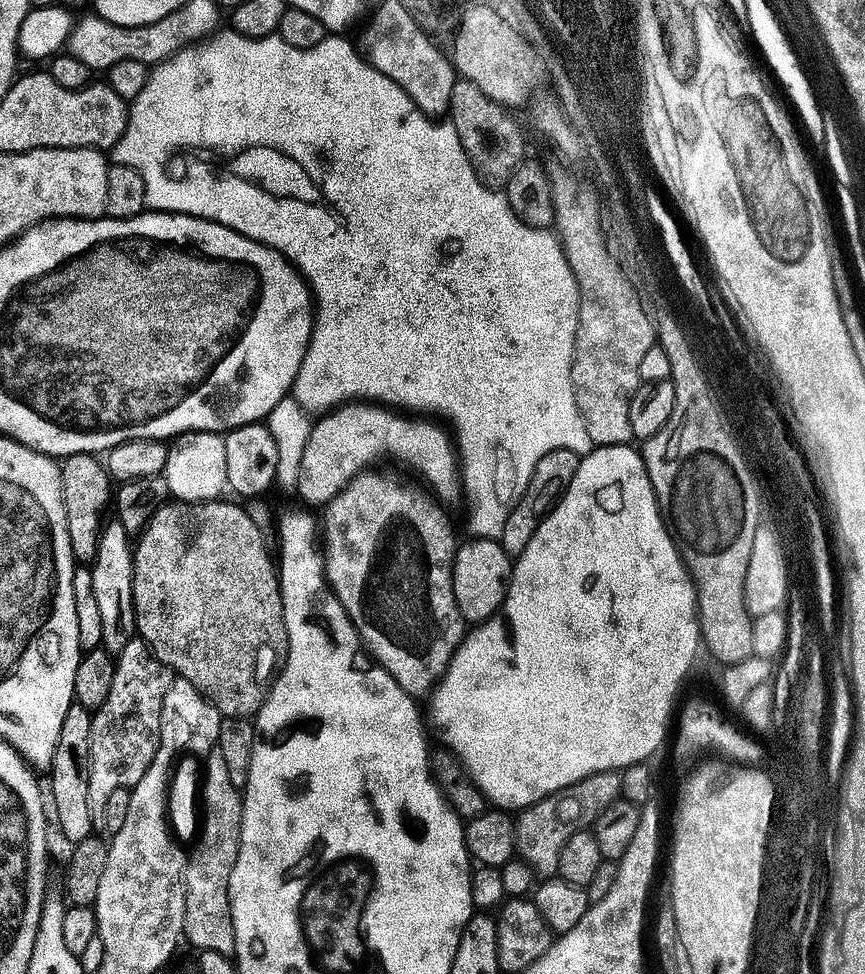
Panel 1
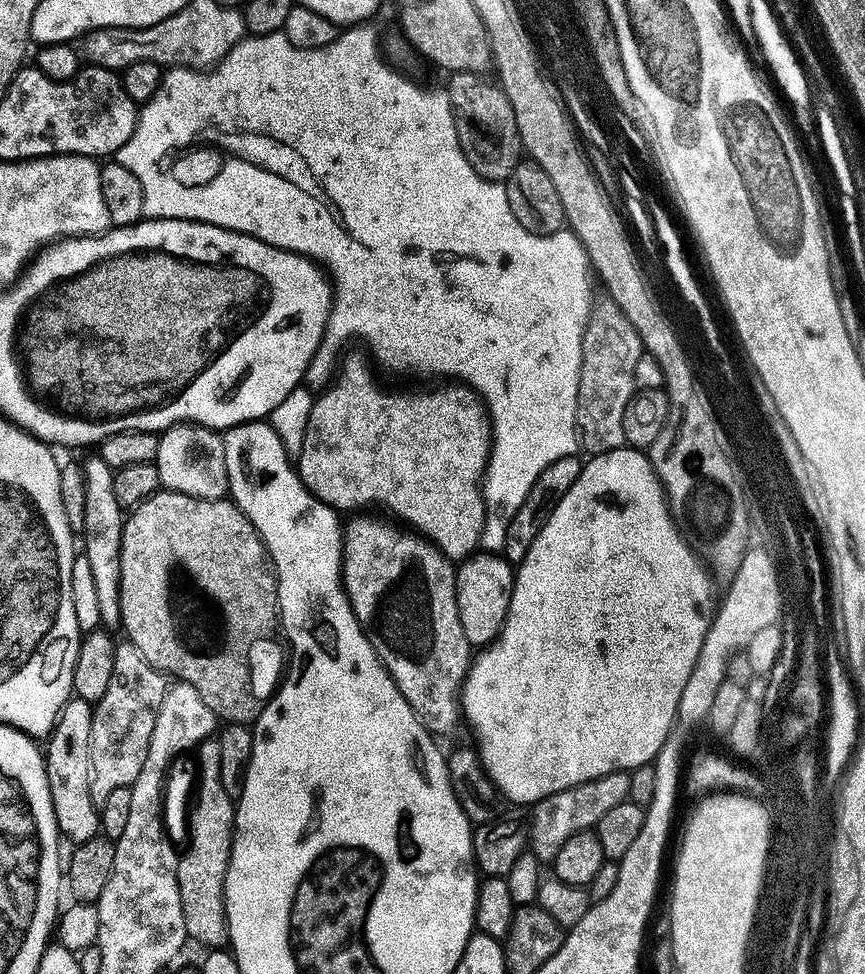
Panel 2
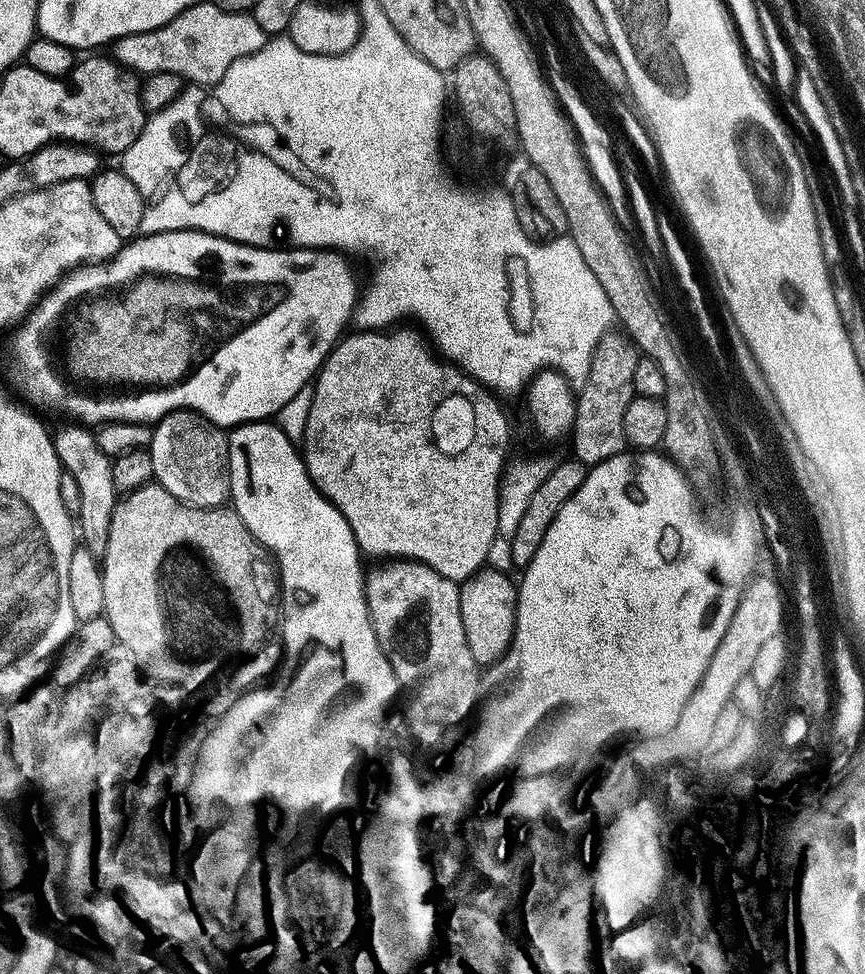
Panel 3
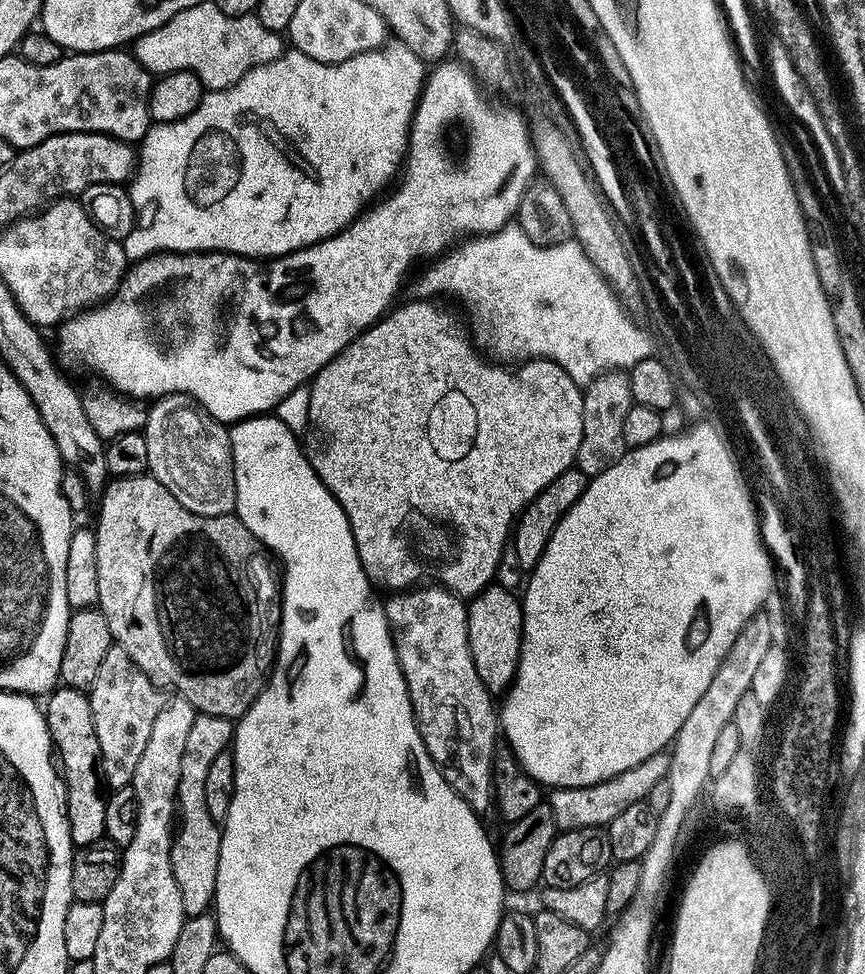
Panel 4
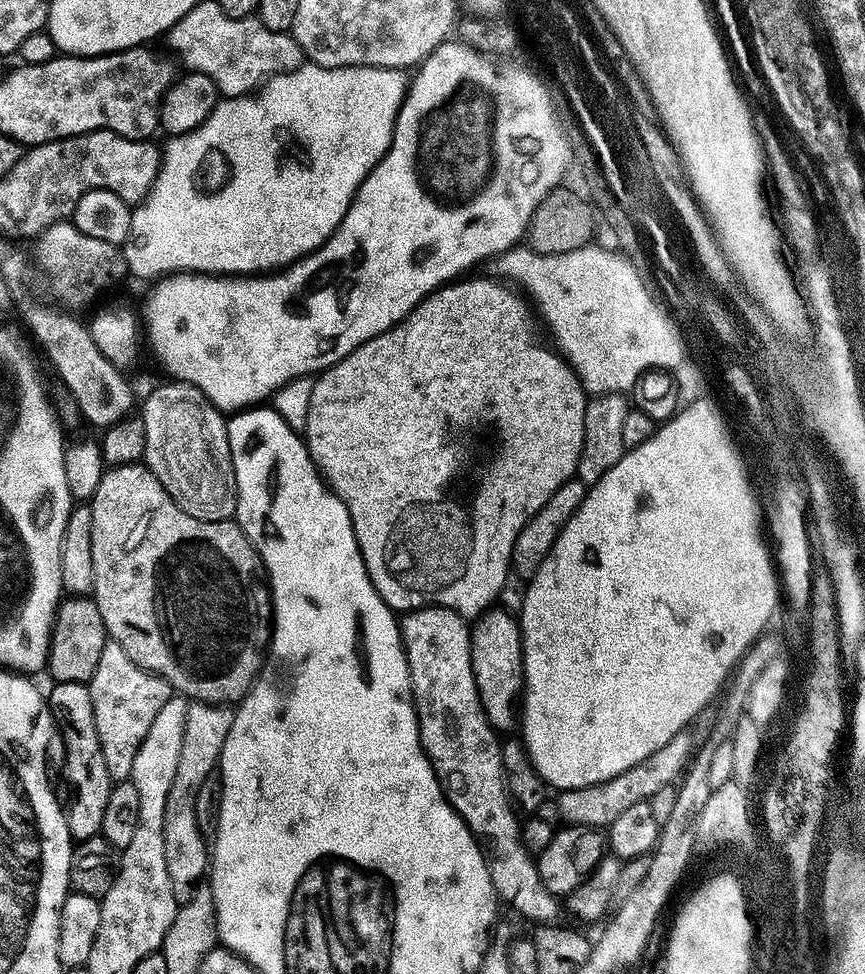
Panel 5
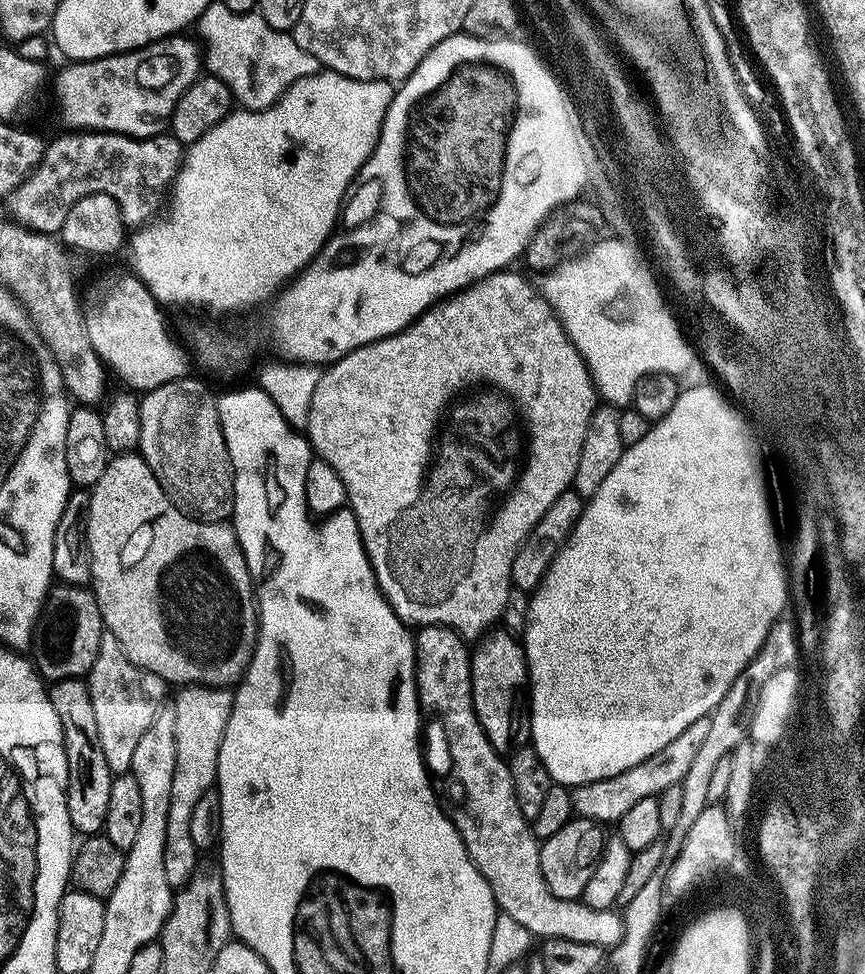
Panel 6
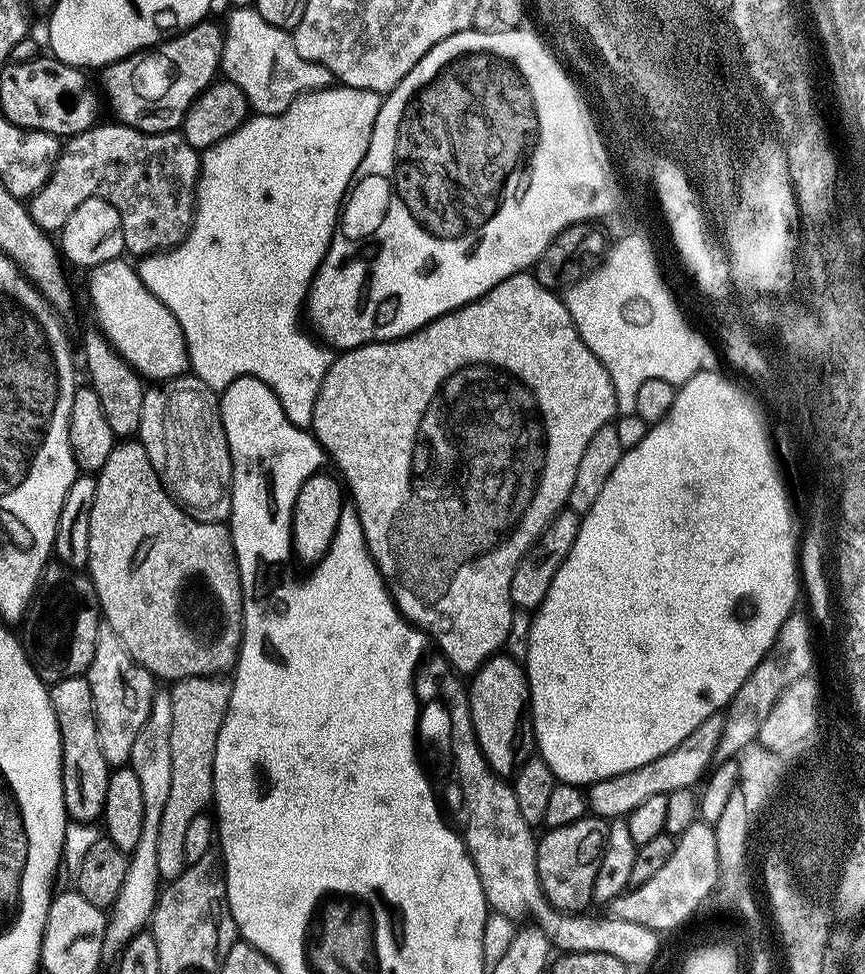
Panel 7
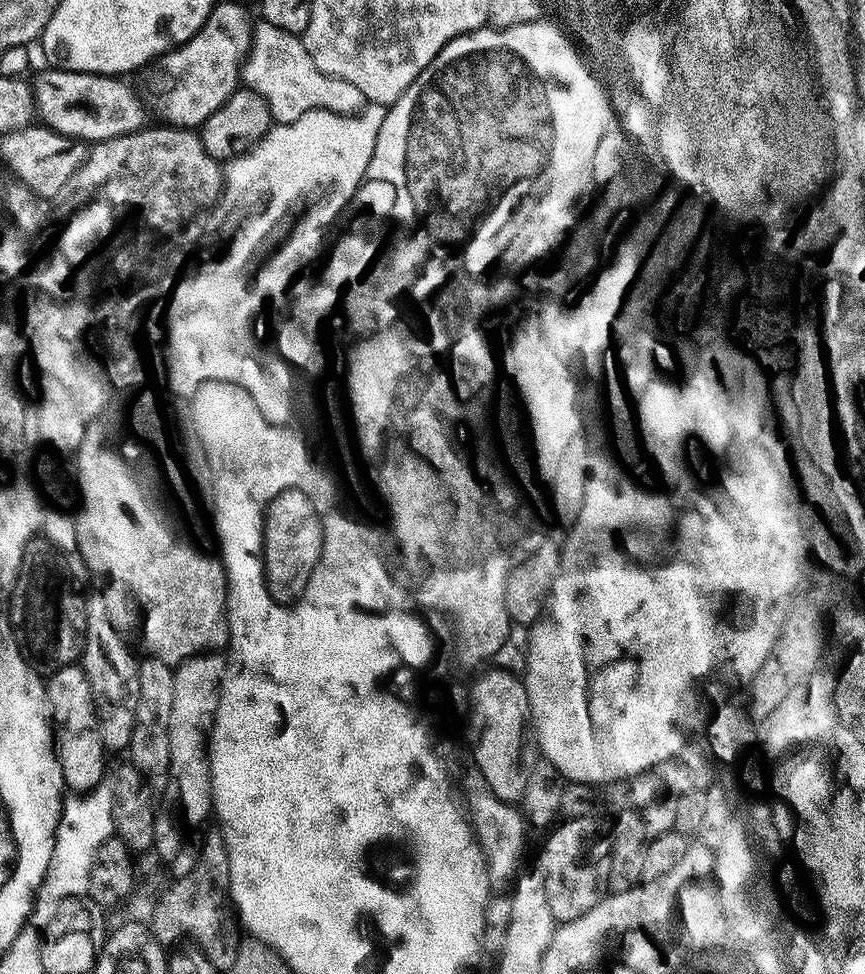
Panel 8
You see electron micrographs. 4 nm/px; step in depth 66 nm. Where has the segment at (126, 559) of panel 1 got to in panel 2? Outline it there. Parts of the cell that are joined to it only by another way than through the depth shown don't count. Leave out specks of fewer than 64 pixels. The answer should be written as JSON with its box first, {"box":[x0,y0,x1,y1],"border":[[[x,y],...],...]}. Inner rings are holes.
{"box":[82,454,125,631],"border":[[[98,454],[83,461],[86,482],[86,514],[82,535],[86,540],[84,554],[90,560],[94,582],[97,583],[98,602],[101,603],[102,626],[107,631],[117,631],[121,626],[121,550],[125,511],[115,497],[115,471]]]}

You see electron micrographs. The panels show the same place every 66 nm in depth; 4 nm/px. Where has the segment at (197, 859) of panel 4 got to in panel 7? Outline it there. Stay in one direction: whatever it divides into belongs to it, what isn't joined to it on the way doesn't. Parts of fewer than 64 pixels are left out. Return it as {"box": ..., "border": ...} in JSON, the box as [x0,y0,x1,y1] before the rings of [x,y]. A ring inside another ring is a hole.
{"box":[158,676,232,882],"border":[[[199,676],[173,683],[170,695],[174,710],[174,730],[170,730],[174,774],[166,811],[162,813],[162,830],[158,830],[158,870],[164,882],[178,879],[188,868],[186,834],[190,830],[190,822],[209,811],[216,795],[214,758],[218,750],[218,734],[222,734],[230,706],[232,685],[224,678]]]}

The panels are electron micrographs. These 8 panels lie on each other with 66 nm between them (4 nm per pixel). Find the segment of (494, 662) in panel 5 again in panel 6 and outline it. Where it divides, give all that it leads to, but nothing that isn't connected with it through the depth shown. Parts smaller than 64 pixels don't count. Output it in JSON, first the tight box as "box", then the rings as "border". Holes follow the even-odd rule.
{"box":[471,630,530,753],"border":[[[493,630],[475,645],[471,658],[472,697],[478,722],[482,722],[494,750],[511,753],[517,747],[520,731],[526,728],[526,704],[520,701],[520,691],[529,687],[530,677],[523,643],[507,630]]]}

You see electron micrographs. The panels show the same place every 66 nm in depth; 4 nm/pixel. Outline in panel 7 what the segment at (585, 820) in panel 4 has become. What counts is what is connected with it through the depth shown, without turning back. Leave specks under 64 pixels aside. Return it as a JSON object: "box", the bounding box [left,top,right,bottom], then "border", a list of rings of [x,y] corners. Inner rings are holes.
{"box":[587,715,725,822],"border":[[[723,715],[711,716],[682,742],[670,754],[650,762],[646,766],[638,766],[638,770],[630,770],[626,774],[618,774],[614,778],[606,778],[602,782],[591,785],[587,789],[588,806],[593,817],[605,822],[622,820],[638,806],[642,806],[649,798],[670,797],[676,791],[695,789],[696,784],[703,785],[706,777],[713,771],[716,751],[718,750],[719,740],[722,738],[725,717]]]}

